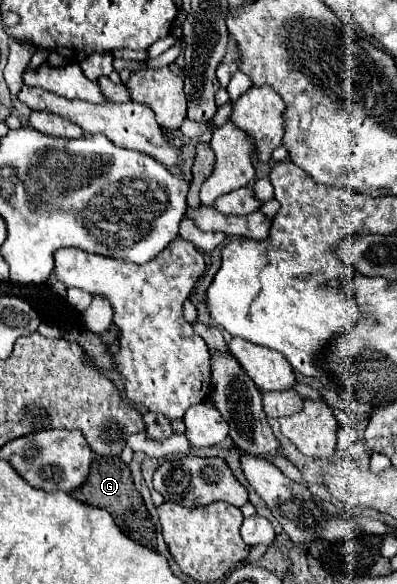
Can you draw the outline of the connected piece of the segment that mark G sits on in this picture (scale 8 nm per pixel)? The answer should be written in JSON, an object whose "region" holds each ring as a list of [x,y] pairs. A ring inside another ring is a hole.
{"region":[[[95,457],[87,481],[79,489],[75,489],[71,495],[75,499],[87,503],[87,505],[95,505],[95,507],[101,507],[101,509],[109,511],[111,517],[115,519],[117,527],[129,539],[137,541],[139,545],[151,547],[151,549],[157,547],[157,541],[155,541],[155,525],[151,521],[151,515],[149,515],[149,511],[147,511],[147,507],[145,507],[139,491],[133,487],[133,479],[131,479],[129,467],[119,457],[101,457],[101,459]]]}

